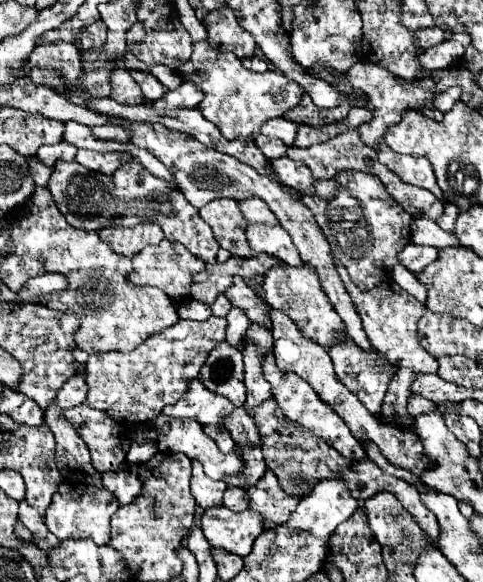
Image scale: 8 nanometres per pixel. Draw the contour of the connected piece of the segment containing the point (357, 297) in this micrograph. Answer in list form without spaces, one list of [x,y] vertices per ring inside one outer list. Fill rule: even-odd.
[[[334,257],[334,265],[338,269],[338,275],[340,275],[348,295],[352,297],[352,303],[362,319],[364,331],[366,331],[370,343],[374,345],[374,349],[382,351],[388,357],[388,361],[398,367],[414,369],[414,373],[436,373],[438,371],[436,357],[430,357],[430,353],[426,353],[426,349],[422,349],[422,345],[418,345],[418,321],[422,319],[422,313],[426,313],[426,305],[422,301],[418,301],[416,297],[412,297],[410,293],[406,293],[404,289],[400,289],[392,279],[382,281],[382,285],[378,285],[370,291],[362,291],[350,281],[346,267],[342,267],[336,257]]]

